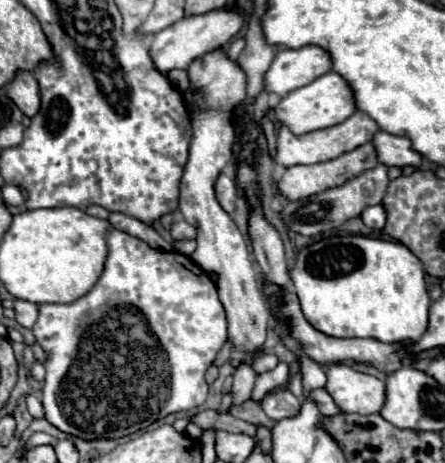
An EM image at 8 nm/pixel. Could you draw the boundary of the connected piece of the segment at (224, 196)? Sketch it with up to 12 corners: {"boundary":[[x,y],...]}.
{"boundary":[[226,172],[214,182],[218,204],[232,214],[236,202],[234,178]]}

